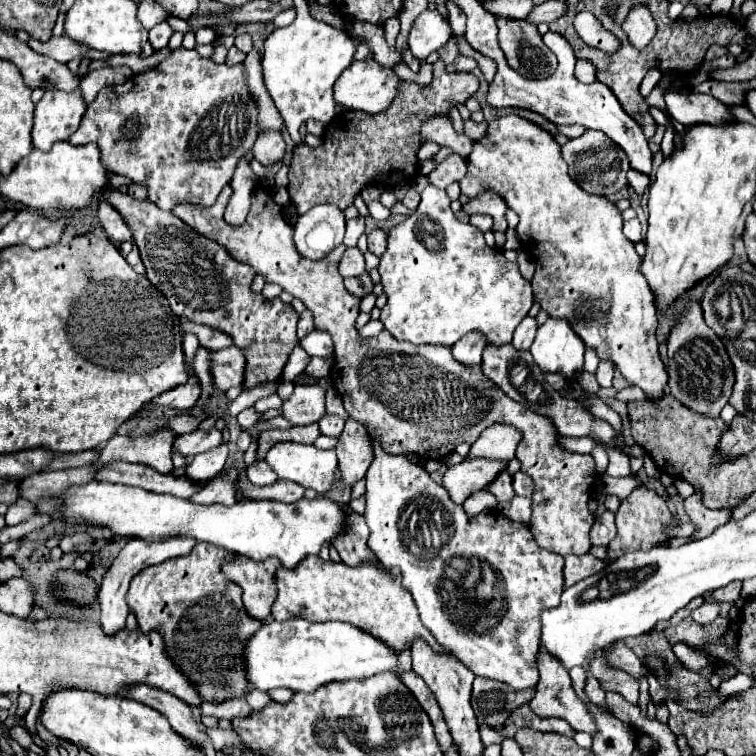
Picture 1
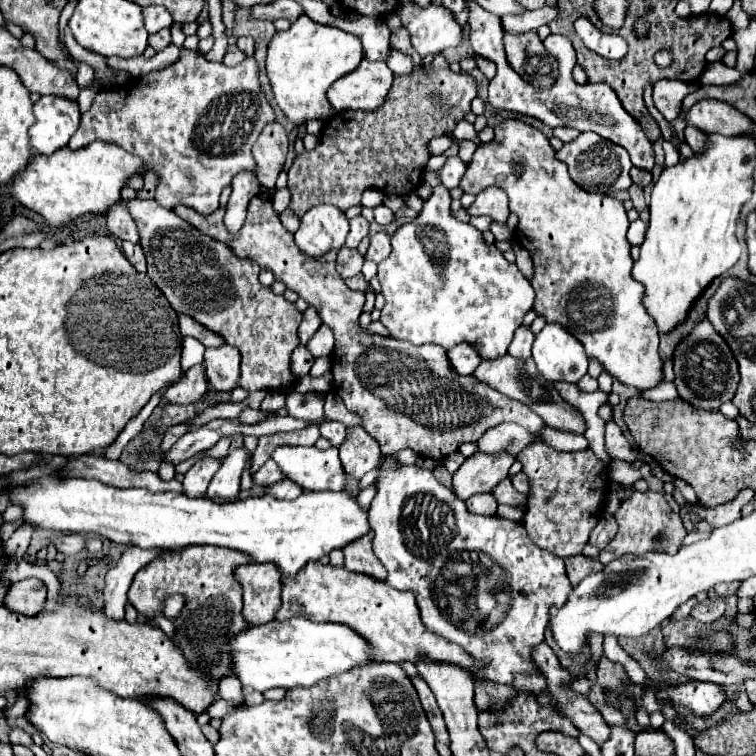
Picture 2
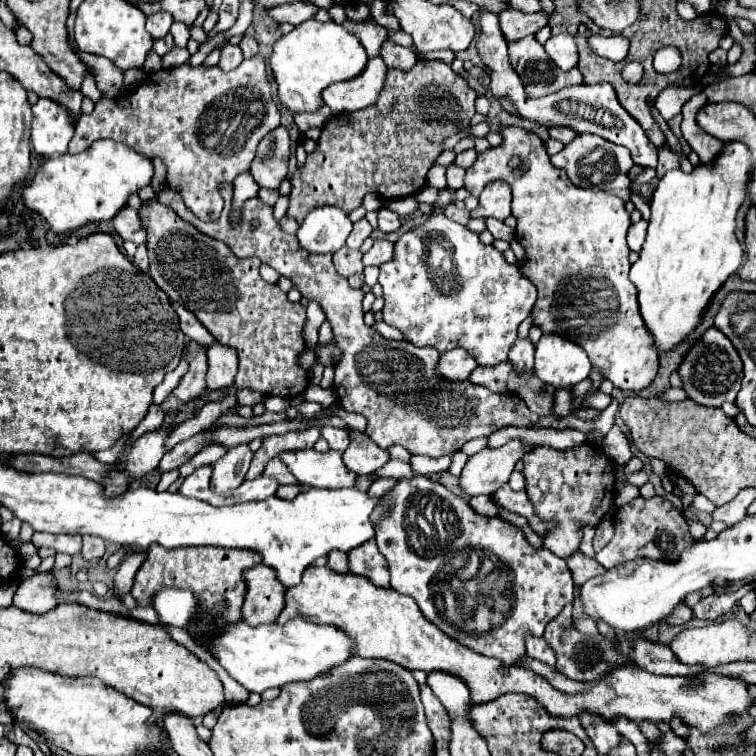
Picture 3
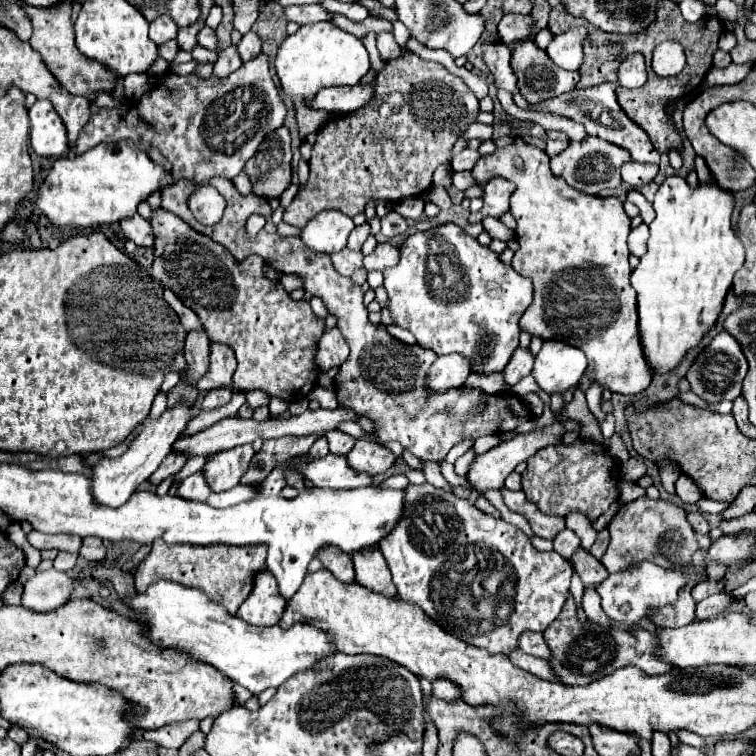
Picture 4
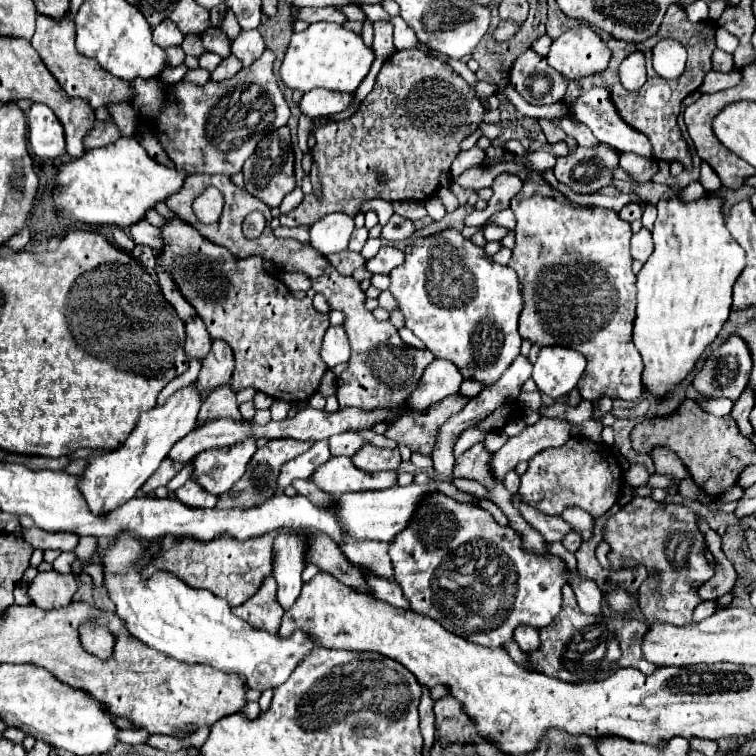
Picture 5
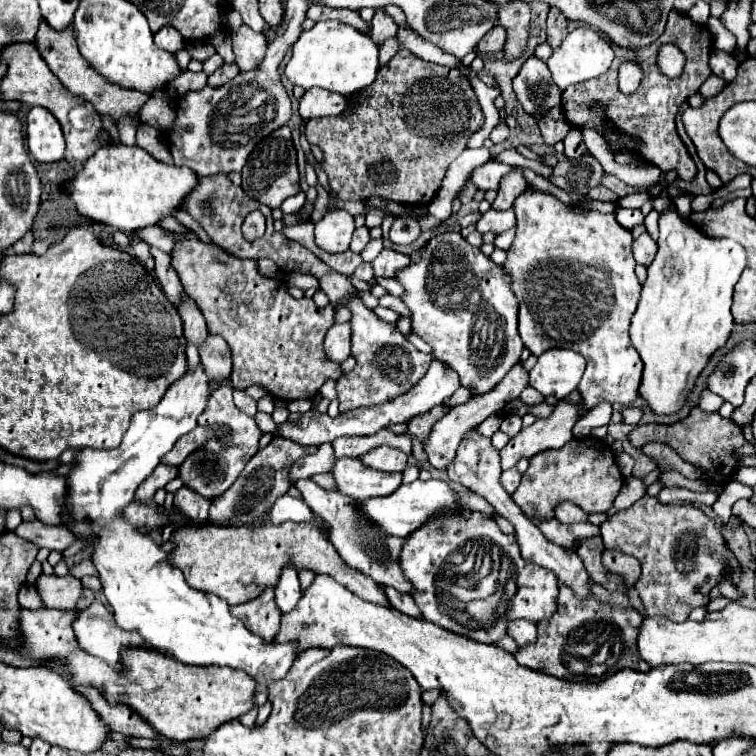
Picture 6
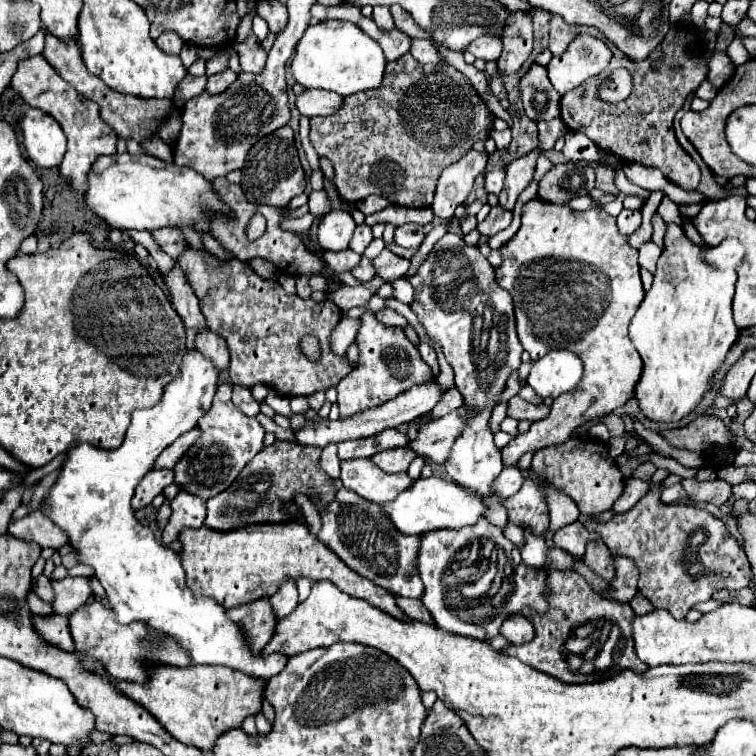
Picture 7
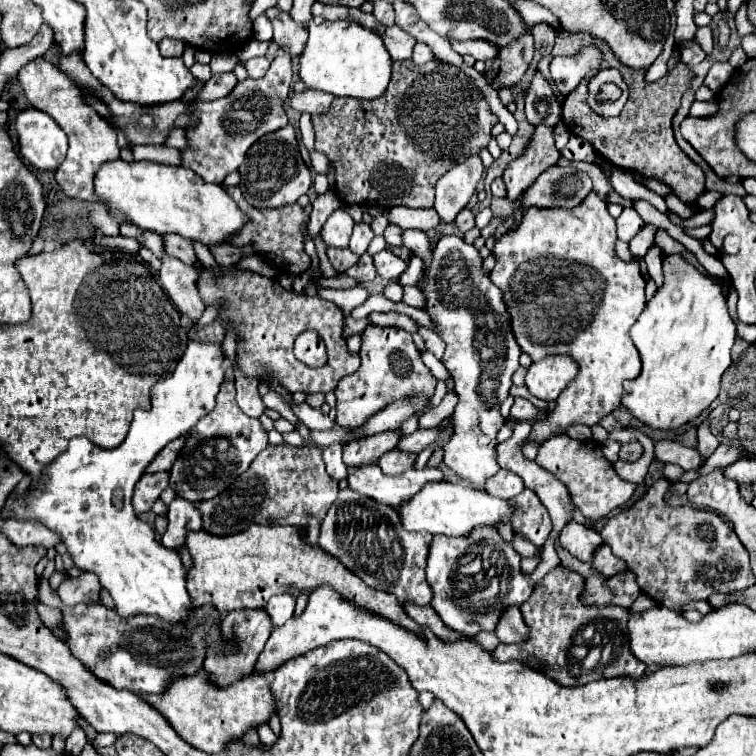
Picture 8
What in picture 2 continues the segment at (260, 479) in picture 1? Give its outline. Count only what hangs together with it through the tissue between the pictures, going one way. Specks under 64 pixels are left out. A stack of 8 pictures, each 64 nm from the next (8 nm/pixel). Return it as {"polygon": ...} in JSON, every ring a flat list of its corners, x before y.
{"polygon":[[268,460,256,474,254,474,254,482,258,484,276,484,280,480,284,480,286,474,282,474,282,470,278,470,278,464,274,460]]}

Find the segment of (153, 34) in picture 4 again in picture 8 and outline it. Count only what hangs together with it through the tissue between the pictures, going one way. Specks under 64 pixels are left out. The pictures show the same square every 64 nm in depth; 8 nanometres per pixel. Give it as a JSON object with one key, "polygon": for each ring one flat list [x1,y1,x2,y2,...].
{"polygon":[[164,38,164,40,160,42,160,52,162,52,166,58,180,58,180,56,184,54,184,42]]}

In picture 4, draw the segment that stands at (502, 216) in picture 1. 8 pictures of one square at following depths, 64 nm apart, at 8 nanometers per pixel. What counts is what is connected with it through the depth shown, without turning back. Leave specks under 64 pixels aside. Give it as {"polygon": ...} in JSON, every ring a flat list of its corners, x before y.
{"polygon":[[492,178,484,186,484,190,486,190,486,194,484,194,484,208,478,210,478,212,472,212,468,216,470,224,482,222,488,216,498,218,500,214,504,214,504,212,510,210,508,204,510,204,510,196,514,192,514,182,510,182,506,178]]}

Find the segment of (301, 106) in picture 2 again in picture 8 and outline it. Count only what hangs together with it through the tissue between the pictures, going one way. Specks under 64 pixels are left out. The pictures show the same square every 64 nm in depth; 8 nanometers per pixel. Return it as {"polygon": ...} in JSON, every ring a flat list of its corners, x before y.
{"polygon":[[342,20,324,22,320,26,312,22,308,32,310,38,300,56,300,78,308,88,358,100,374,100,386,92,392,74,392,58,374,30,368,30,354,20]]}

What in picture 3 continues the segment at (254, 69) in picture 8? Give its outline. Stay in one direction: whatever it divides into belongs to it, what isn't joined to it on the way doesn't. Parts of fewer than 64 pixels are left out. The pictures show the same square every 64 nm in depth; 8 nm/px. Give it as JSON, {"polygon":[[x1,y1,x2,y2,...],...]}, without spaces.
{"polygon":[[244,36,240,42,240,48,244,52,244,58,252,58,258,54,258,42,252,36]]}

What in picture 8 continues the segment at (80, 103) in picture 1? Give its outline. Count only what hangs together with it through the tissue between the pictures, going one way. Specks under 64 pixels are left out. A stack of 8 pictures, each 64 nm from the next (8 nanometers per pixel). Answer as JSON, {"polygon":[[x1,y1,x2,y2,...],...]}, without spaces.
{"polygon":[[36,108,22,110,16,116,14,130,18,136,18,152,38,170,56,170,68,150,66,134,44,112]]}

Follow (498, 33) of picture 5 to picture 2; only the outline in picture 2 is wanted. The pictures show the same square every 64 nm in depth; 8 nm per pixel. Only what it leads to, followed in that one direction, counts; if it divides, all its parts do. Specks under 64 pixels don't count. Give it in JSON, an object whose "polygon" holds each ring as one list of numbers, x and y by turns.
{"polygon":[[544,6,540,10,528,10,522,14,506,14,502,16,502,28,510,34,526,34,530,30,538,30,540,26,552,22,558,16,558,8]]}

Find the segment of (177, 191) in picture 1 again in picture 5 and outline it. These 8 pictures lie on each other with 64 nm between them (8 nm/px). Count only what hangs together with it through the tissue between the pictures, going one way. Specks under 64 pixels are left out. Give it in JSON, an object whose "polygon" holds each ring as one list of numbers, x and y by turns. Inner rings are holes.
{"polygon":[[264,50,264,54,254,62,254,66,250,66,250,68,242,68,242,70,240,70,236,76,232,76,230,80,224,80,224,82,212,82,212,80,210,80,210,82,206,82,204,86,178,82,178,84,172,86,172,90,168,92,168,100,166,100,166,104,164,104,164,108,162,108,162,114,160,114,160,116,156,118,156,122,150,124,150,126,156,128,154,134,158,136,160,144,162,144,164,150,166,150,166,154,174,160,176,170,182,170,182,172,186,172,186,174,226,174,226,176,238,174,238,172,242,170,246,158,254,152,256,144,264,138,264,134,276,130,276,128,280,128,280,126,284,126,284,124,288,122,288,118,290,118,290,108,288,108,288,104,286,104,286,100,284,100,284,94,282,94,282,90,280,90,280,86,278,86,276,76,274,76,274,62,276,62,276,54,274,54,272,50],[114,120,96,122,92,132,86,136,84,144,86,144,86,148,100,148,100,146,117,141,118,138,120,138,120,130,116,128],[206,190,200,198,196,198,194,202,194,212,198,216,200,222,204,224,214,224,218,222,220,218,220,212,222,212,222,204,224,198,220,196,218,190]]}

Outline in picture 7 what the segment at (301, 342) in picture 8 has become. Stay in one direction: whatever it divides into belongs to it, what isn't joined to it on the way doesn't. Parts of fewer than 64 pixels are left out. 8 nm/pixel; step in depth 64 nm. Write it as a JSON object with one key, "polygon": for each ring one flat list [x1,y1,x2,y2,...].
{"polygon":[[304,338,302,344,300,344,300,348,302,348,302,352,304,352,308,358,318,360,318,356,320,356,320,344,318,344,316,338]]}

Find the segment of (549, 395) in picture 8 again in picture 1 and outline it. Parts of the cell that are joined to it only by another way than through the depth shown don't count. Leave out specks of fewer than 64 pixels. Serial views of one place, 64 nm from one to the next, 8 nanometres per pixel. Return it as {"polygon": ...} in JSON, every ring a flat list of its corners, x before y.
{"polygon":[[550,318,538,328,530,354,542,372,554,372,576,380,584,372,584,350,584,342,566,320]]}

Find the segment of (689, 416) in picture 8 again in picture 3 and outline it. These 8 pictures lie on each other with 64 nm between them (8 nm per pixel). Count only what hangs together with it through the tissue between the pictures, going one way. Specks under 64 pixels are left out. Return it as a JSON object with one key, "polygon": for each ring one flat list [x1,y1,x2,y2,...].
{"polygon":[[730,142,724,146,714,166,702,164,694,168,692,174,684,174,682,170,670,170,664,174,664,178,658,182,654,190,650,202,652,218,648,226,648,236,638,262,632,264,630,280,638,290,640,314,644,324,650,328,658,356,674,350,698,328,712,296,742,264,744,250,734,234,734,218,748,192,748,174,752,170,750,158,752,154,746,148,746,144]]}

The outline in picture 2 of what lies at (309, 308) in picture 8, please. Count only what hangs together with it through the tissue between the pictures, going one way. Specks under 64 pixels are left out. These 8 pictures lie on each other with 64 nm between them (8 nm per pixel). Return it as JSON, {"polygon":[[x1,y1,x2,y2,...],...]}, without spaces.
{"polygon":[[156,200,126,202,132,218,140,230,140,244,148,260,148,276,164,292,176,312,192,316,224,338,226,344,236,346,242,356,238,386,246,392,254,390,282,390,290,392,296,378,290,370,290,356,300,344,298,326,302,312,296,304,274,294,258,280,260,266,250,258,238,258,224,242,218,242,192,224,166,210]]}

